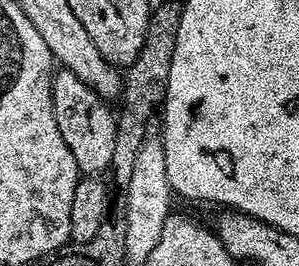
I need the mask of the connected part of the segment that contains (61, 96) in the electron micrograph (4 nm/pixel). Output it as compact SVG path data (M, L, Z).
M59 68L53 74L50 90L60 135L64 135L64 143L68 143L72 151L72 159L76 159L79 174L105 174L112 163L112 150L116 148L118 123L115 110L101 97L98 97L96 91L80 83L80 79L72 75L72 71L64 68Z

